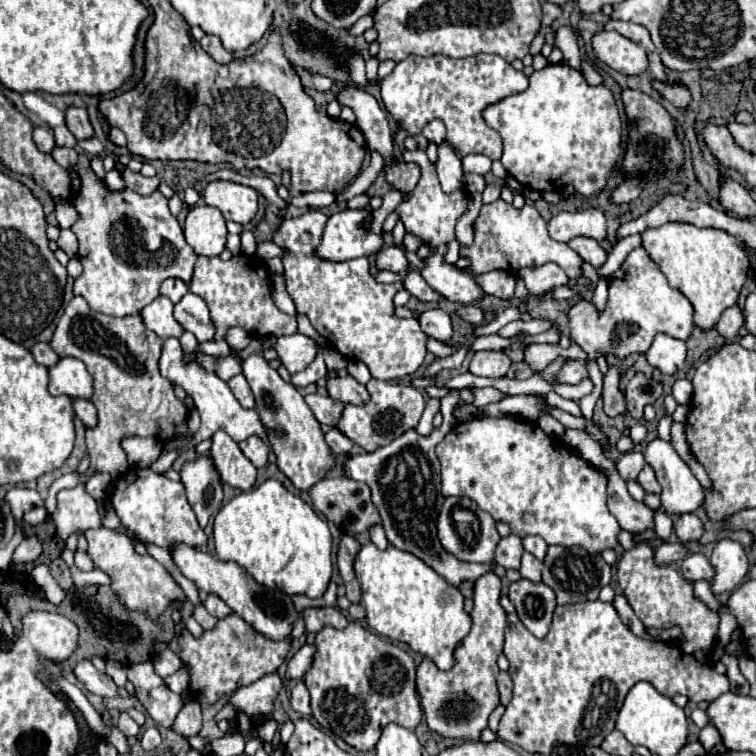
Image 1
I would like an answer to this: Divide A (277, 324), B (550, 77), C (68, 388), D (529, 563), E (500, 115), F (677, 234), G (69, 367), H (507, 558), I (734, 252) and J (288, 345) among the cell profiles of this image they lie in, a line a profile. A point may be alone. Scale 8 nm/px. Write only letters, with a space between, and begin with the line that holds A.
A
B E
C G
D
F I
H
J

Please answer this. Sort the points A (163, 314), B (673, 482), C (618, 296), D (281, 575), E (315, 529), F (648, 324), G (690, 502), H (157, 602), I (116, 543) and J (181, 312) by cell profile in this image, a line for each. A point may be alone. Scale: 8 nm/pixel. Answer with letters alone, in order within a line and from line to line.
A
B G
C F
D E
H I
J

